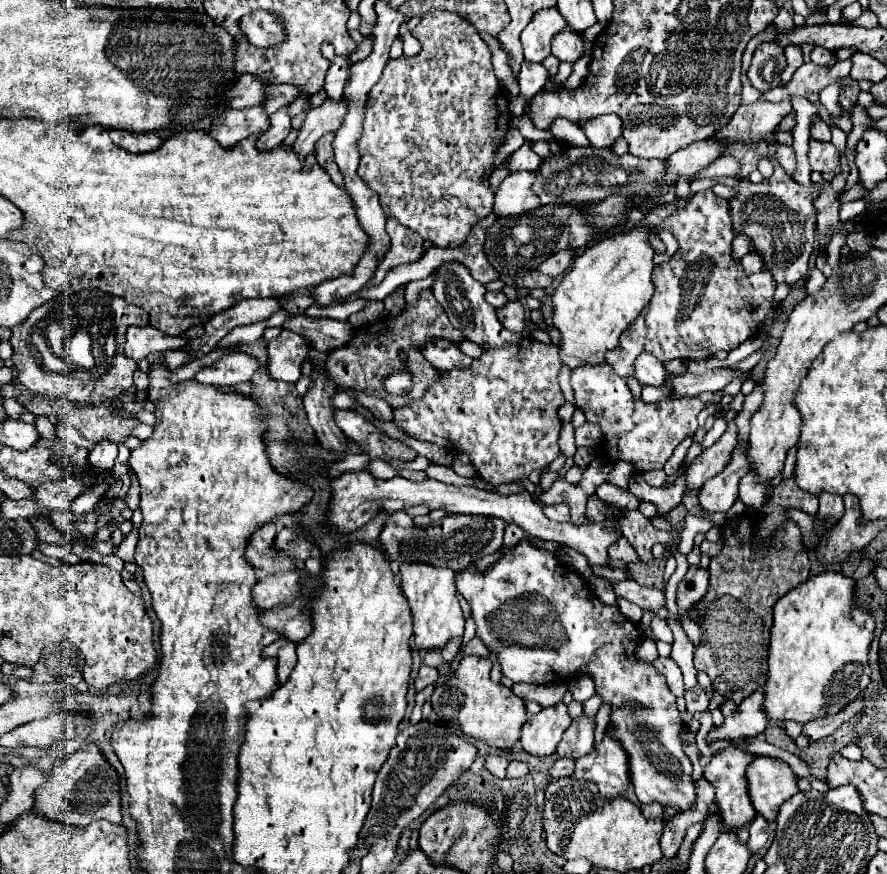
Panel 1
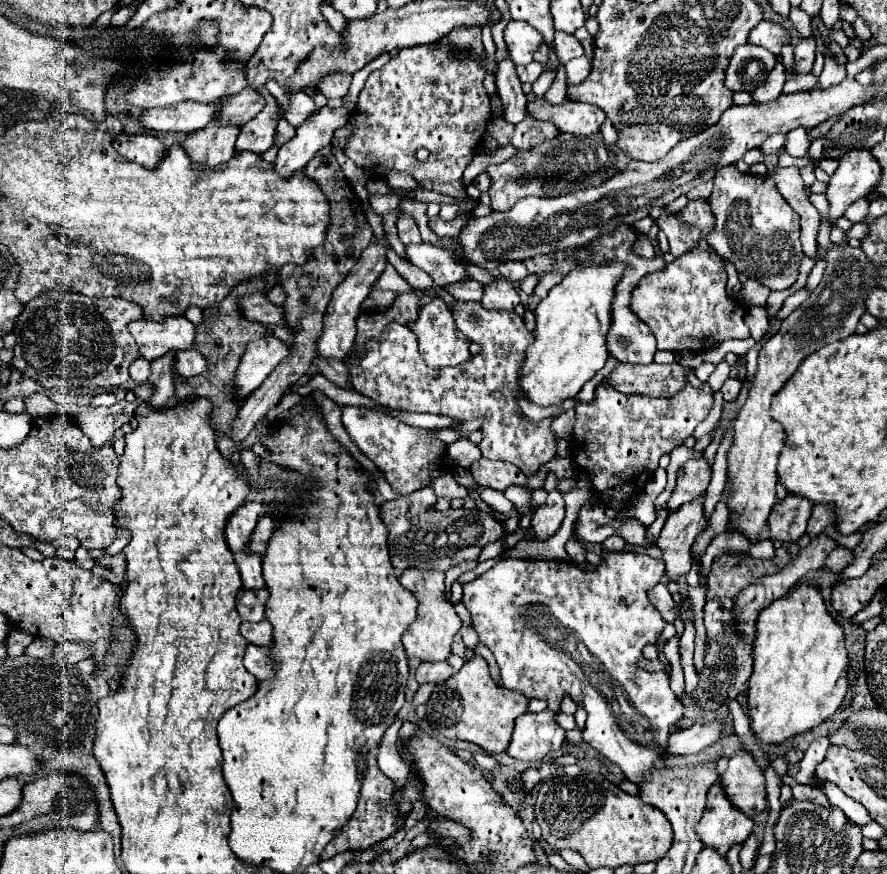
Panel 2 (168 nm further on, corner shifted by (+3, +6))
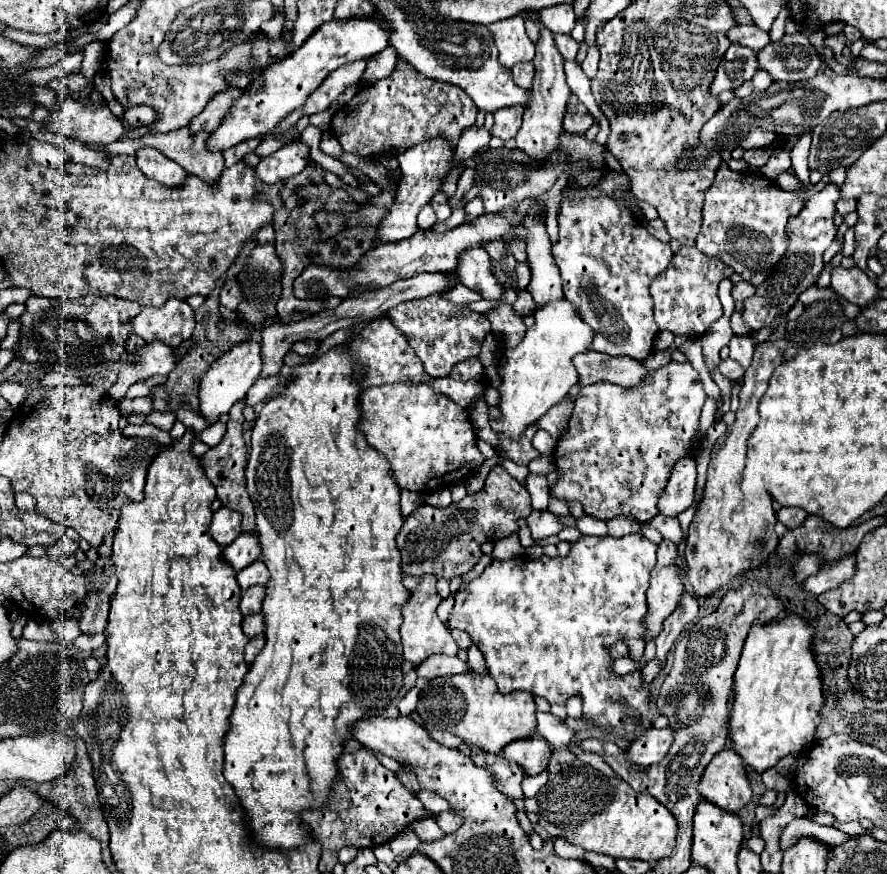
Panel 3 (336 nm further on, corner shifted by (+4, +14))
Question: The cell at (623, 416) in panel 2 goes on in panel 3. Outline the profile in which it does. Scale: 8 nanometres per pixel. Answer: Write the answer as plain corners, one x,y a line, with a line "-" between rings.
668,363
648,377
644,385
636,389
624,389
614,383
596,383
582,387
576,397
576,407
570,417
568,429
560,435
554,465
558,471
558,479
552,485
552,497
570,501
578,499
594,519
612,519
618,515
634,515
642,523
654,519
658,515
656,501
668,483
672,465
680,461
680,457
688,457
694,443
694,435
700,425
700,409
706,401
706,393
702,389
700,377
690,363

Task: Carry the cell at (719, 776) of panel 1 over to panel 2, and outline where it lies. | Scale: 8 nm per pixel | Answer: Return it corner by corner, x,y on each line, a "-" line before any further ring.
721,781
711,785
703,817
695,827
703,845
713,847
721,855
725,855
731,845
743,843
749,837
751,829
751,817
745,817
739,809
733,809
733,803
725,797
725,791
721,789

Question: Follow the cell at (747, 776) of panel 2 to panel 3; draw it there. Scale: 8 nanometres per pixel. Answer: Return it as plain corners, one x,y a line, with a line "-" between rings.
722,749
704,769
698,793
724,811
738,811
752,799
750,781
734,749

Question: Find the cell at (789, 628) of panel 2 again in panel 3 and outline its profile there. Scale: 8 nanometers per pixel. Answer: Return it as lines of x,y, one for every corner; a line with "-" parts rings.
788,615
782,621
754,625
746,639
738,669
734,673
734,705
728,715
728,739
734,743
734,751
742,757
744,767
750,771
764,773
782,757
800,753
814,741
816,717
824,705
824,695
820,671
812,657
812,635
814,629
806,621
796,615

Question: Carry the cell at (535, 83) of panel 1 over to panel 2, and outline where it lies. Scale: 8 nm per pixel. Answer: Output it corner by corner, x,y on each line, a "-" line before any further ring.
533,61
529,65
519,65
517,67
517,75
519,75
521,83
533,83
541,75
541,71
543,71
543,65
537,63
537,61

